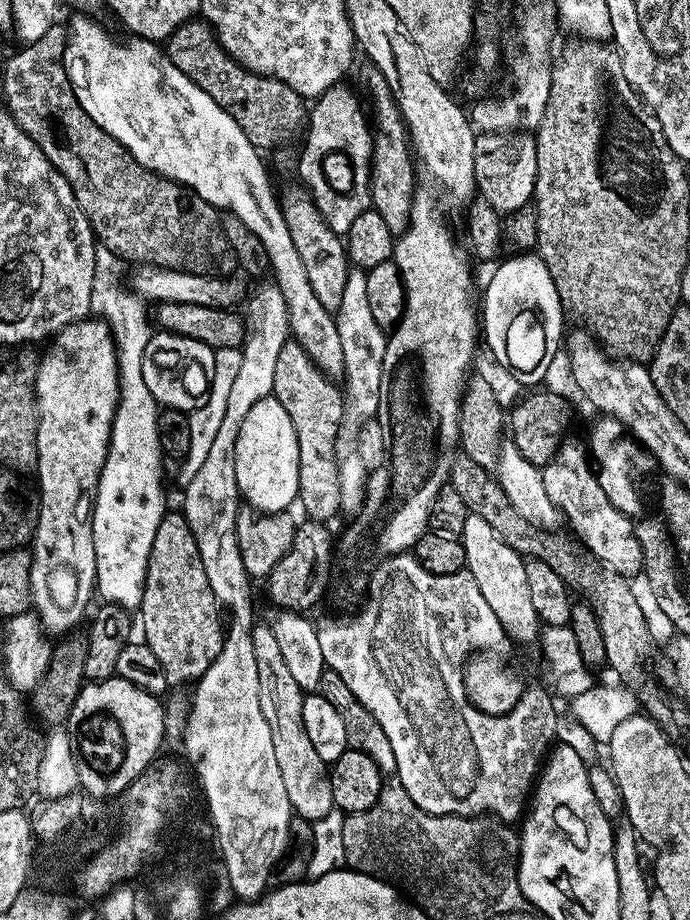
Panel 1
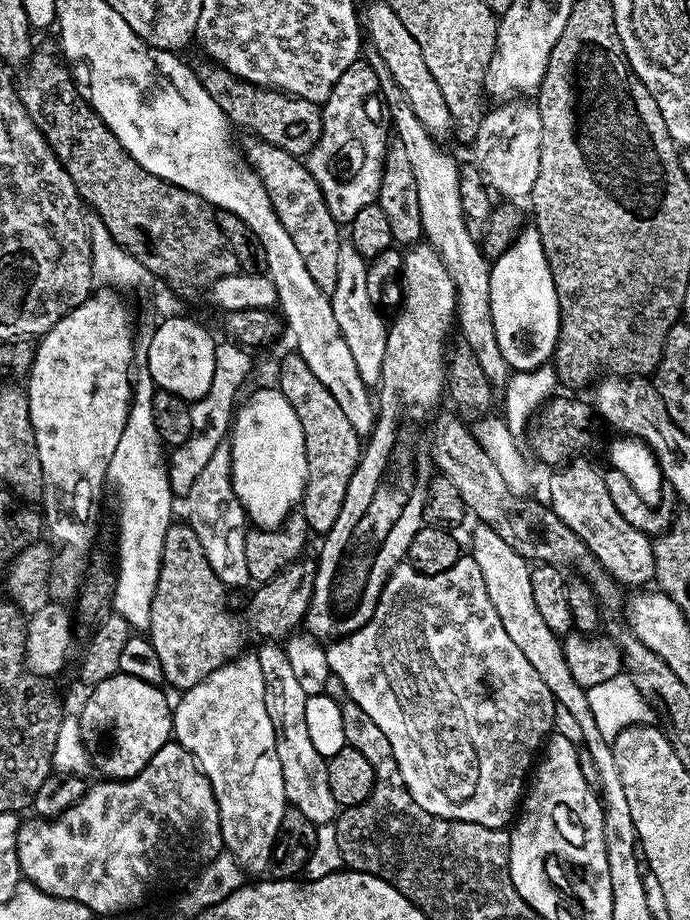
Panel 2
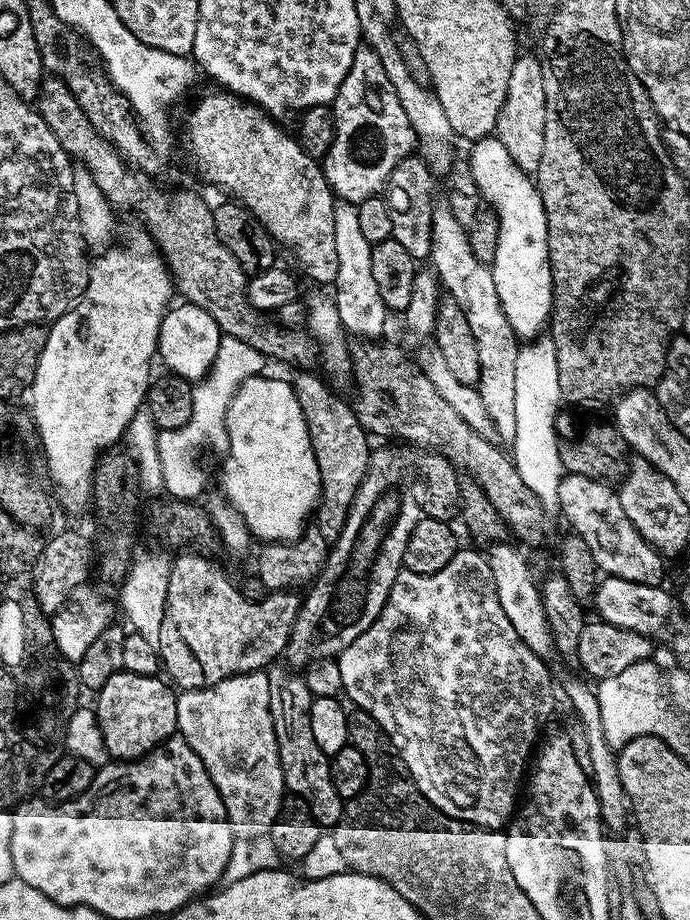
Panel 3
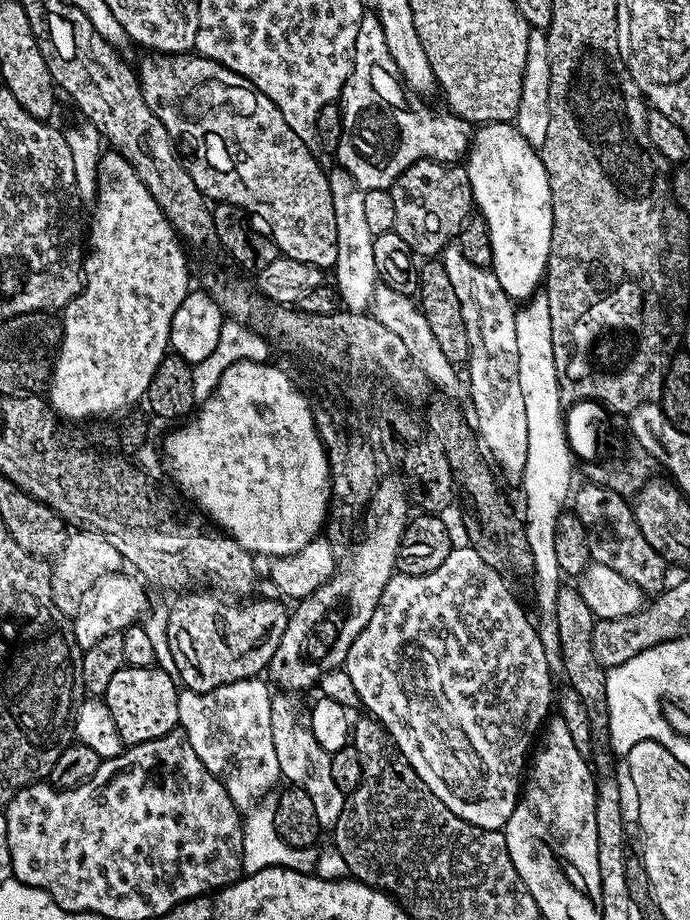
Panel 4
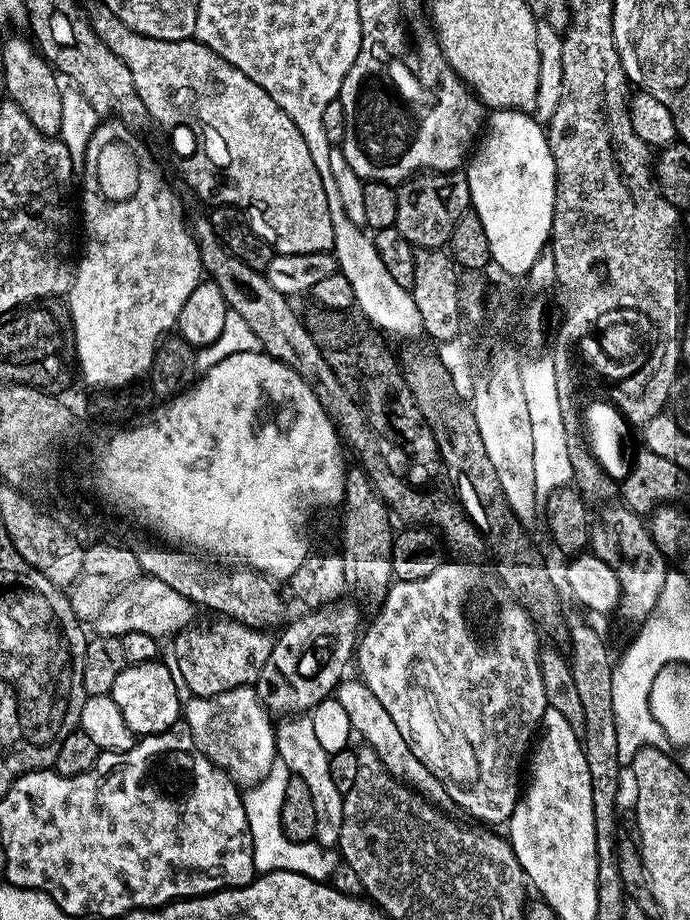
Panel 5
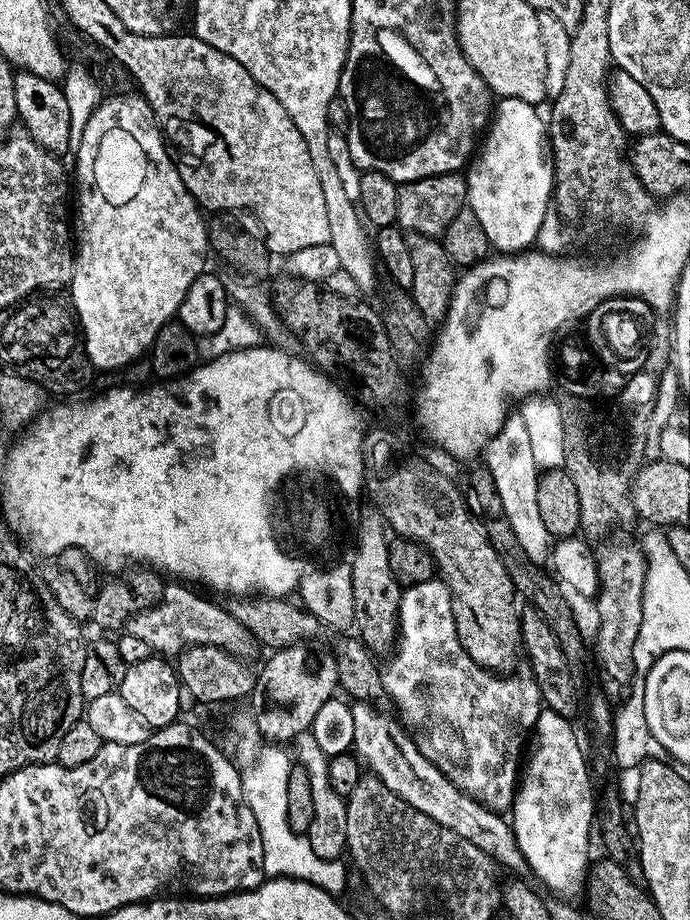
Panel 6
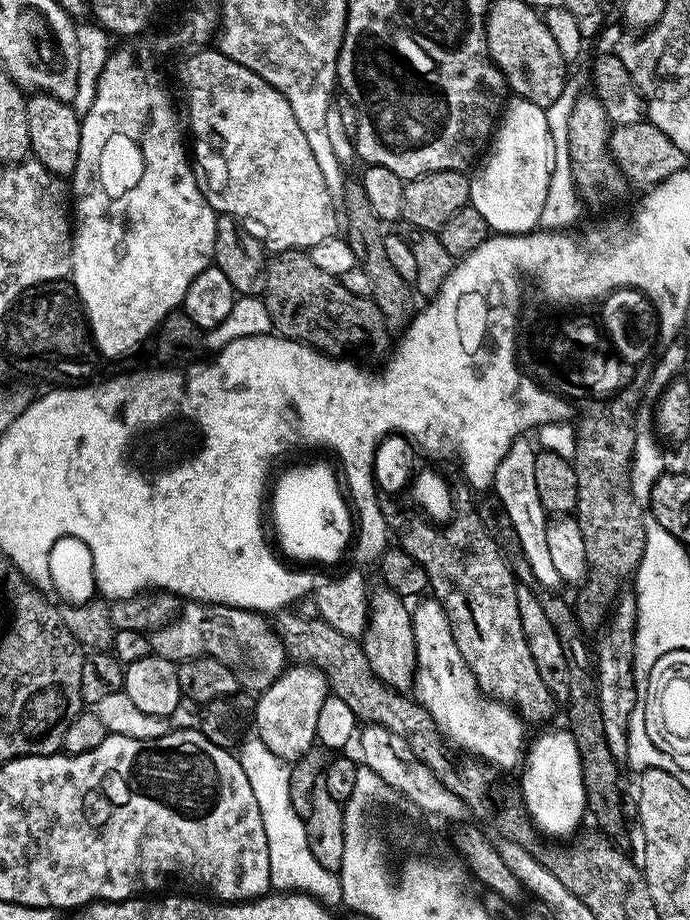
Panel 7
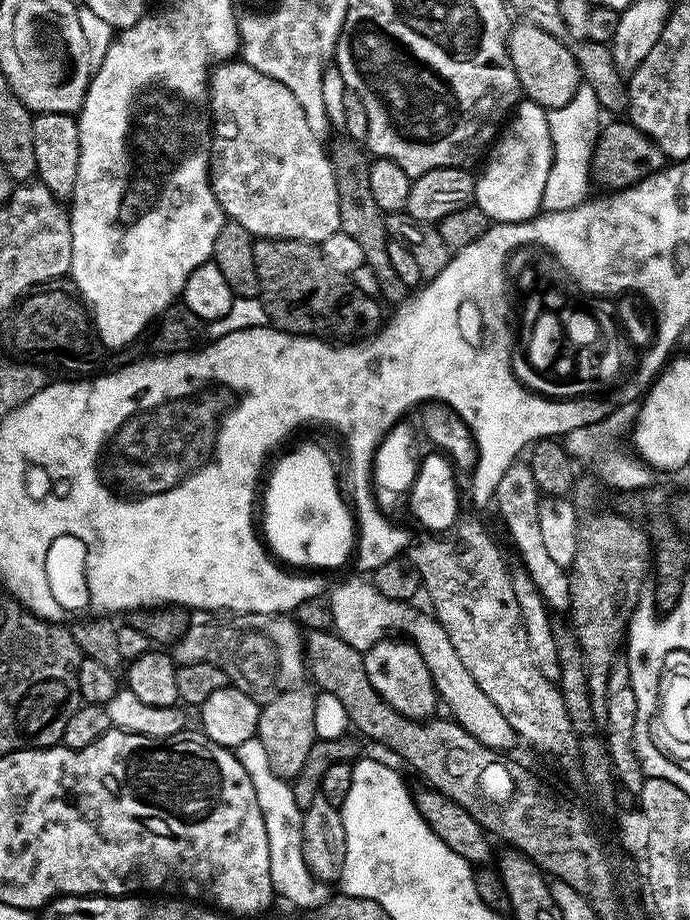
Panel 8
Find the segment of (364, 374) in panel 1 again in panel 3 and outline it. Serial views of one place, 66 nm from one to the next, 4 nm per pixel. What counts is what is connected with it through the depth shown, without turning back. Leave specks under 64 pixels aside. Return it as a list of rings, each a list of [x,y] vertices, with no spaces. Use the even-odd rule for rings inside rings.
[[[347,202],[337,203],[334,210],[334,246],[338,249],[338,270],[334,281],[334,301],[345,333],[352,336],[354,334],[356,338],[380,336],[384,332],[386,309],[382,302],[382,294],[378,294],[378,286],[374,286],[374,273],[370,267],[372,245],[366,242],[365,236],[362,235],[356,205]]]

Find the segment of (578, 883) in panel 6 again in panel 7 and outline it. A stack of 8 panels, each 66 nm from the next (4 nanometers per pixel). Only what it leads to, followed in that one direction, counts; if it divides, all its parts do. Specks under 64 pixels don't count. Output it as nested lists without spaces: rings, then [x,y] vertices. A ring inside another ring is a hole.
[[[560,728],[542,733],[533,744],[531,741],[527,745],[526,755],[522,760],[524,773],[520,776],[518,795],[524,805],[524,811],[532,821],[533,829],[542,834],[546,832],[550,836],[572,838],[577,835],[576,827],[586,820],[588,803],[584,783],[577,783],[575,779],[568,780],[568,768],[579,769],[580,755],[572,733]]]

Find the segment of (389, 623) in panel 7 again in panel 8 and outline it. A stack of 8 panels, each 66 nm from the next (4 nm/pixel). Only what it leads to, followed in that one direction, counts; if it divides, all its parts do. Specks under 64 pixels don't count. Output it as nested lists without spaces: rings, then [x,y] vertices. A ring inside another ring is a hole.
[[[389,638],[379,640],[374,647],[363,653],[366,666],[366,678],[370,678],[370,686],[378,690],[378,694],[389,704],[411,720],[430,720],[437,715],[438,697],[426,662],[422,662],[422,654],[407,638]]]

